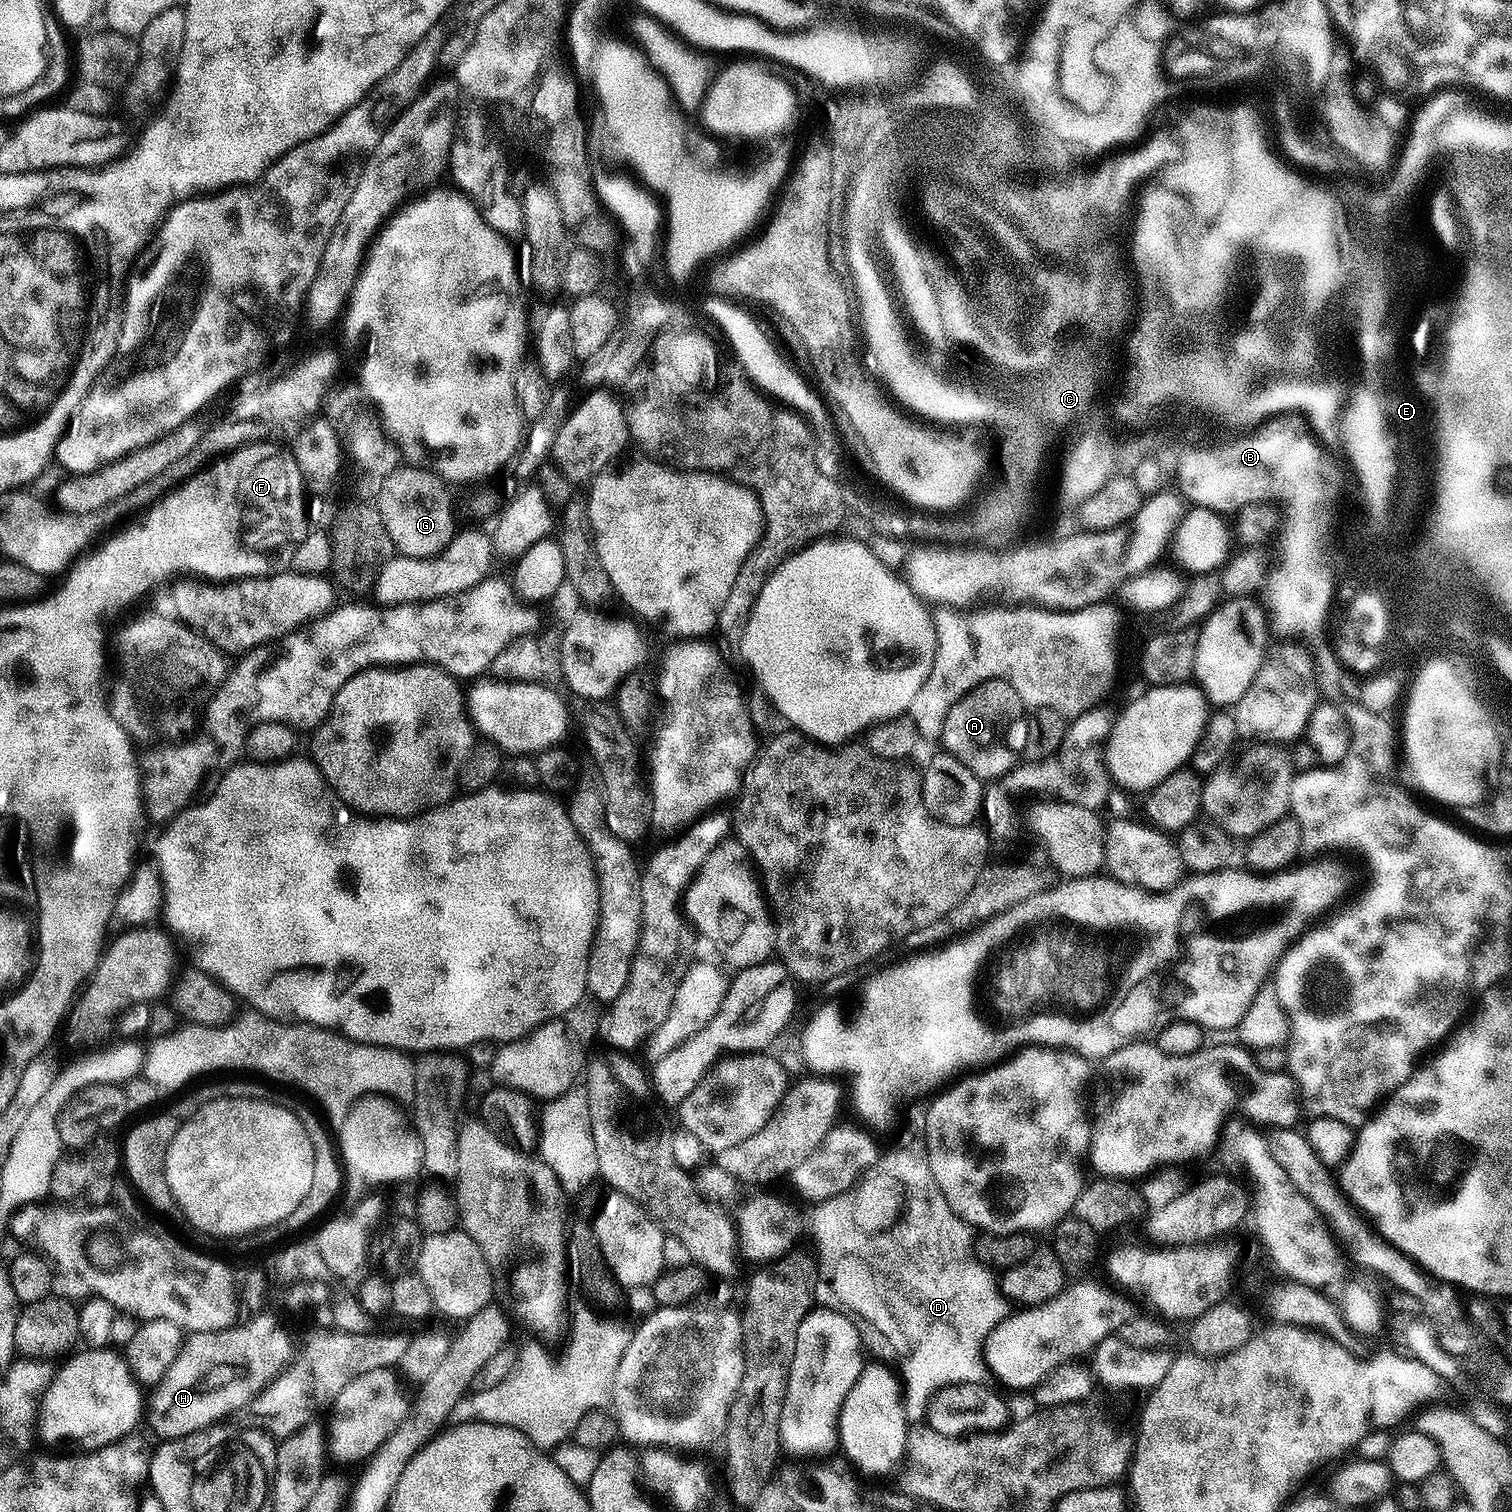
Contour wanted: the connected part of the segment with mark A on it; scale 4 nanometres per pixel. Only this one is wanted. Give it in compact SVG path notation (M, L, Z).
M987 680L974 686L946 714L940 731L939 743L949 756L958 758L966 770L970 770L979 780L999 781L1018 764L1018 756L1012 753L1010 745L1004 741L1004 731L1008 723L1022 711L1022 705L1014 686L1005 680Z

